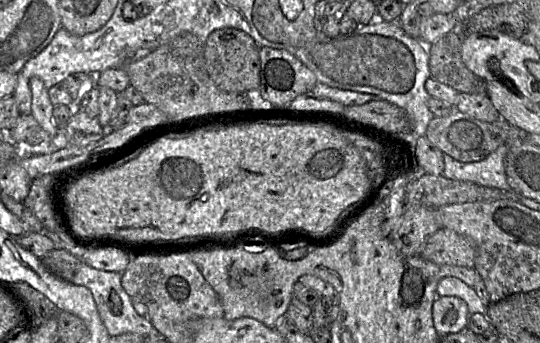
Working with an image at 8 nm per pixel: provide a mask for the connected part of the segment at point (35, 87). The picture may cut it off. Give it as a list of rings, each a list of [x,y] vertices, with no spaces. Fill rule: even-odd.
[[[31,77],[29,85],[32,99],[31,115],[50,136],[58,135],[60,129],[55,124],[52,115],[54,105],[50,101],[48,90],[45,88],[43,81],[38,77]]]

